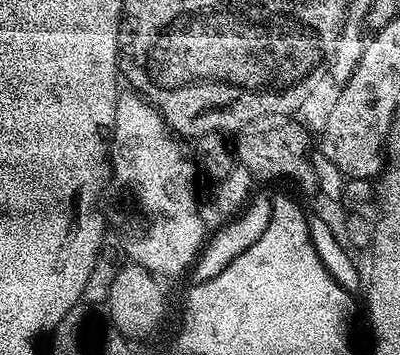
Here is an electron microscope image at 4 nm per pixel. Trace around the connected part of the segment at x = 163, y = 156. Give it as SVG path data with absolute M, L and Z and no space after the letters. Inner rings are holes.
M132 91L124 92L124 100L121 101L121 110L118 110L118 135L116 141L116 153L114 153L114 161L117 162L117 182L121 184L121 196L117 200L116 216L119 220L115 225L116 236L124 235L125 245L127 249L133 253L133 257L139 259L139 266L144 267L149 273L156 277L164 277L163 275L179 275L183 271L188 272L197 259L198 254L207 237L207 228L205 229L205 221L201 218L201 209L197 206L197 177L198 170L195 168L194 162L191 160L190 154L181 150L182 142L178 140L172 129L169 128L167 122L161 117L158 109L153 108L140 93Z

